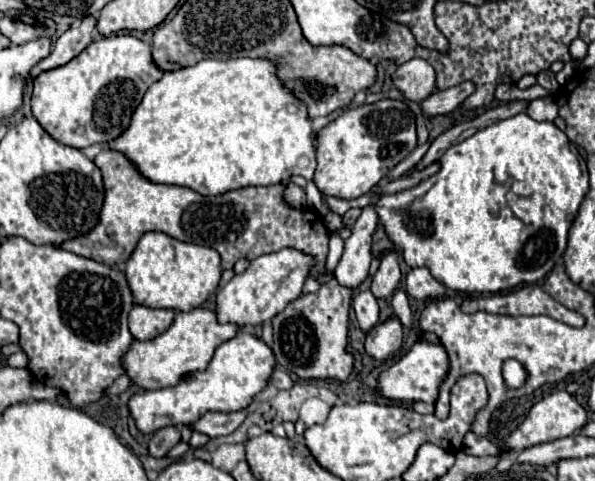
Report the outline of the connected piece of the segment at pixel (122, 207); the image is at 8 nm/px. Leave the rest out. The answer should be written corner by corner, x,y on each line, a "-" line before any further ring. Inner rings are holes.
104,147
96,155
94,163
104,175
106,199
100,211
100,223
90,231
90,235
70,239
62,245
76,255
116,267
130,259
144,233
162,231
174,239
216,249
222,257
222,269
232,269
238,259
252,261
264,253
276,253
290,247
314,257
310,277
316,277
320,283
328,283
334,277
334,273
326,271
330,231
320,215
310,209
294,209
284,199
284,183
244,187
222,195
204,197
188,187
152,183
124,153
110,147

